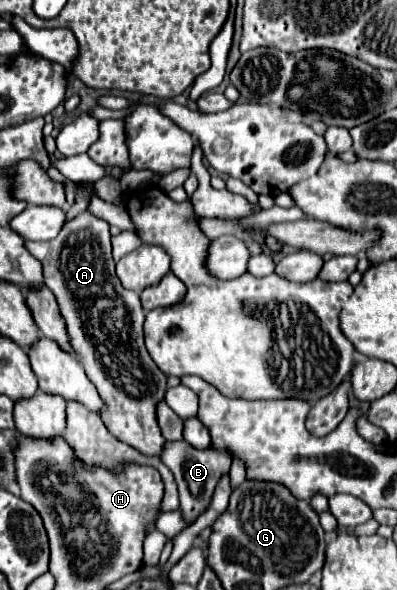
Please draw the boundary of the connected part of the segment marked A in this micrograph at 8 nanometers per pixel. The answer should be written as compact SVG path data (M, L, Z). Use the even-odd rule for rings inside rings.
M89 210L65 222L59 236L51 242L25 242L29 252L41 260L45 286L55 294L67 322L71 344L79 360L97 386L105 410L101 420L121 442L145 456L161 456L165 438L159 432L155 406L165 396L167 376L153 364L143 344L143 308L139 296L121 288L111 256L109 224Z

